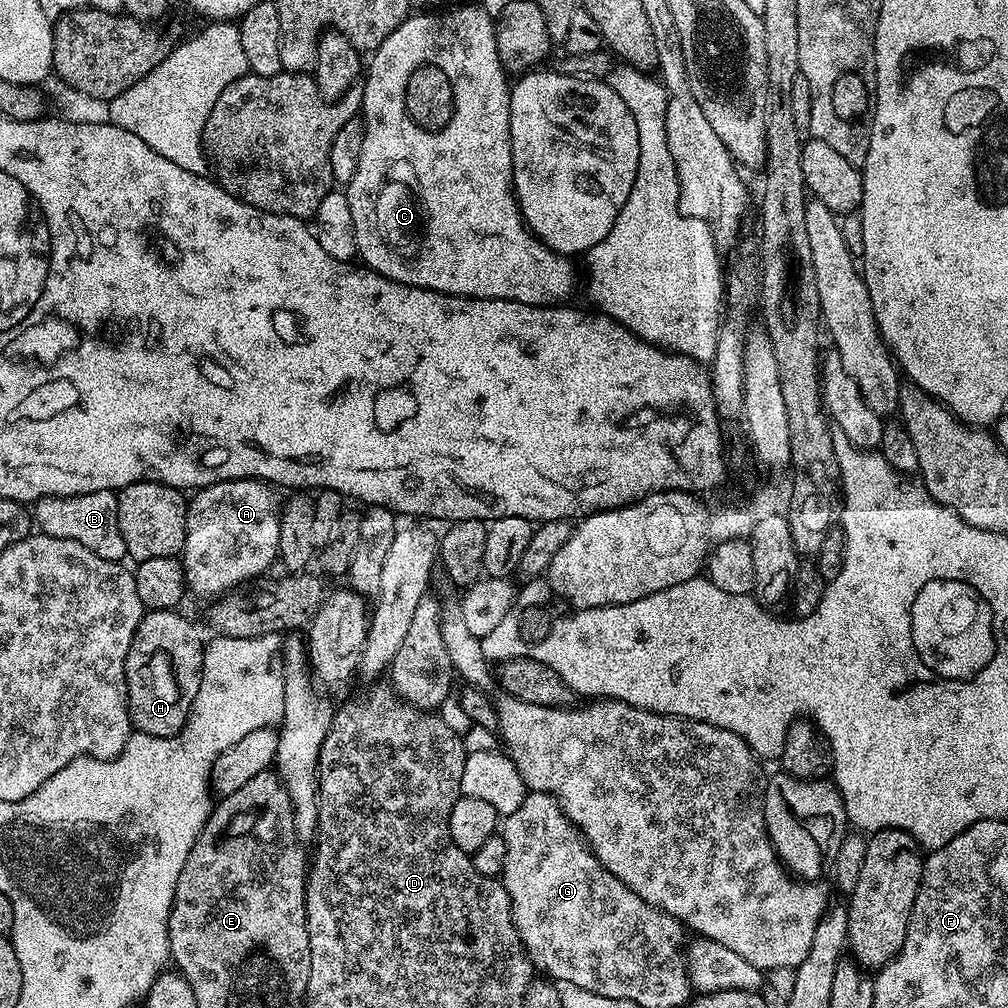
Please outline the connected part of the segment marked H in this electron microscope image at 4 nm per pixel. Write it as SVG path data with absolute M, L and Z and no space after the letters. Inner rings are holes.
M154 608L145 611L140 619L130 654L126 654L124 681L128 687L128 713L132 719L133 729L145 732L147 736L175 736L181 732L188 721L188 711L192 708L194 698L200 685L200 671L204 665L205 641L200 640L196 628L184 616L179 616L172 608ZM172 656L184 656L184 692L176 681L176 672L172 669Z

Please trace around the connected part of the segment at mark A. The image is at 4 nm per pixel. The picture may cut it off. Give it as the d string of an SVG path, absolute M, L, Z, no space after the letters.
M223 480L217 484L207 484L205 488L199 489L196 496L187 501L188 517L186 518L186 542L182 553L182 563L184 565L184 582L189 593L193 592L200 600L215 601L217 598L241 587L243 580L252 580L255 576L263 577L268 567L277 563L280 554L280 511L282 508L281 501L276 501L277 493L274 490L264 490L262 486L256 486L256 480Z

